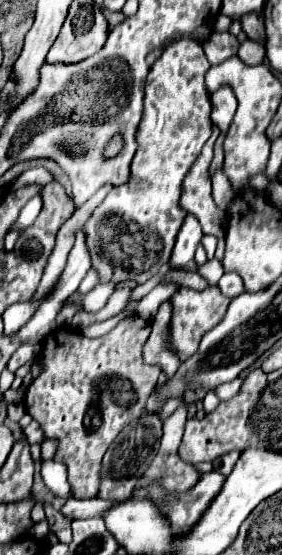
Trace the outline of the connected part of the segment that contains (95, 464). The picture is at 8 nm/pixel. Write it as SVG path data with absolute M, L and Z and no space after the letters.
M118 323L108 335L100 339L88 339L78 331L64 329L64 343L58 343L58 333L50 335L44 341L44 371L38 379L34 379L26 393L24 405L34 421L40 423L44 439L56 439L58 447L54 453L54 461L60 461L68 467L68 483L72 485L72 495L78 499L92 499L100 489L100 469L102 457L108 445L116 439L116 435L136 417L144 413L144 405L152 395L160 367L146 365L142 361L142 347L150 335L150 323Z

